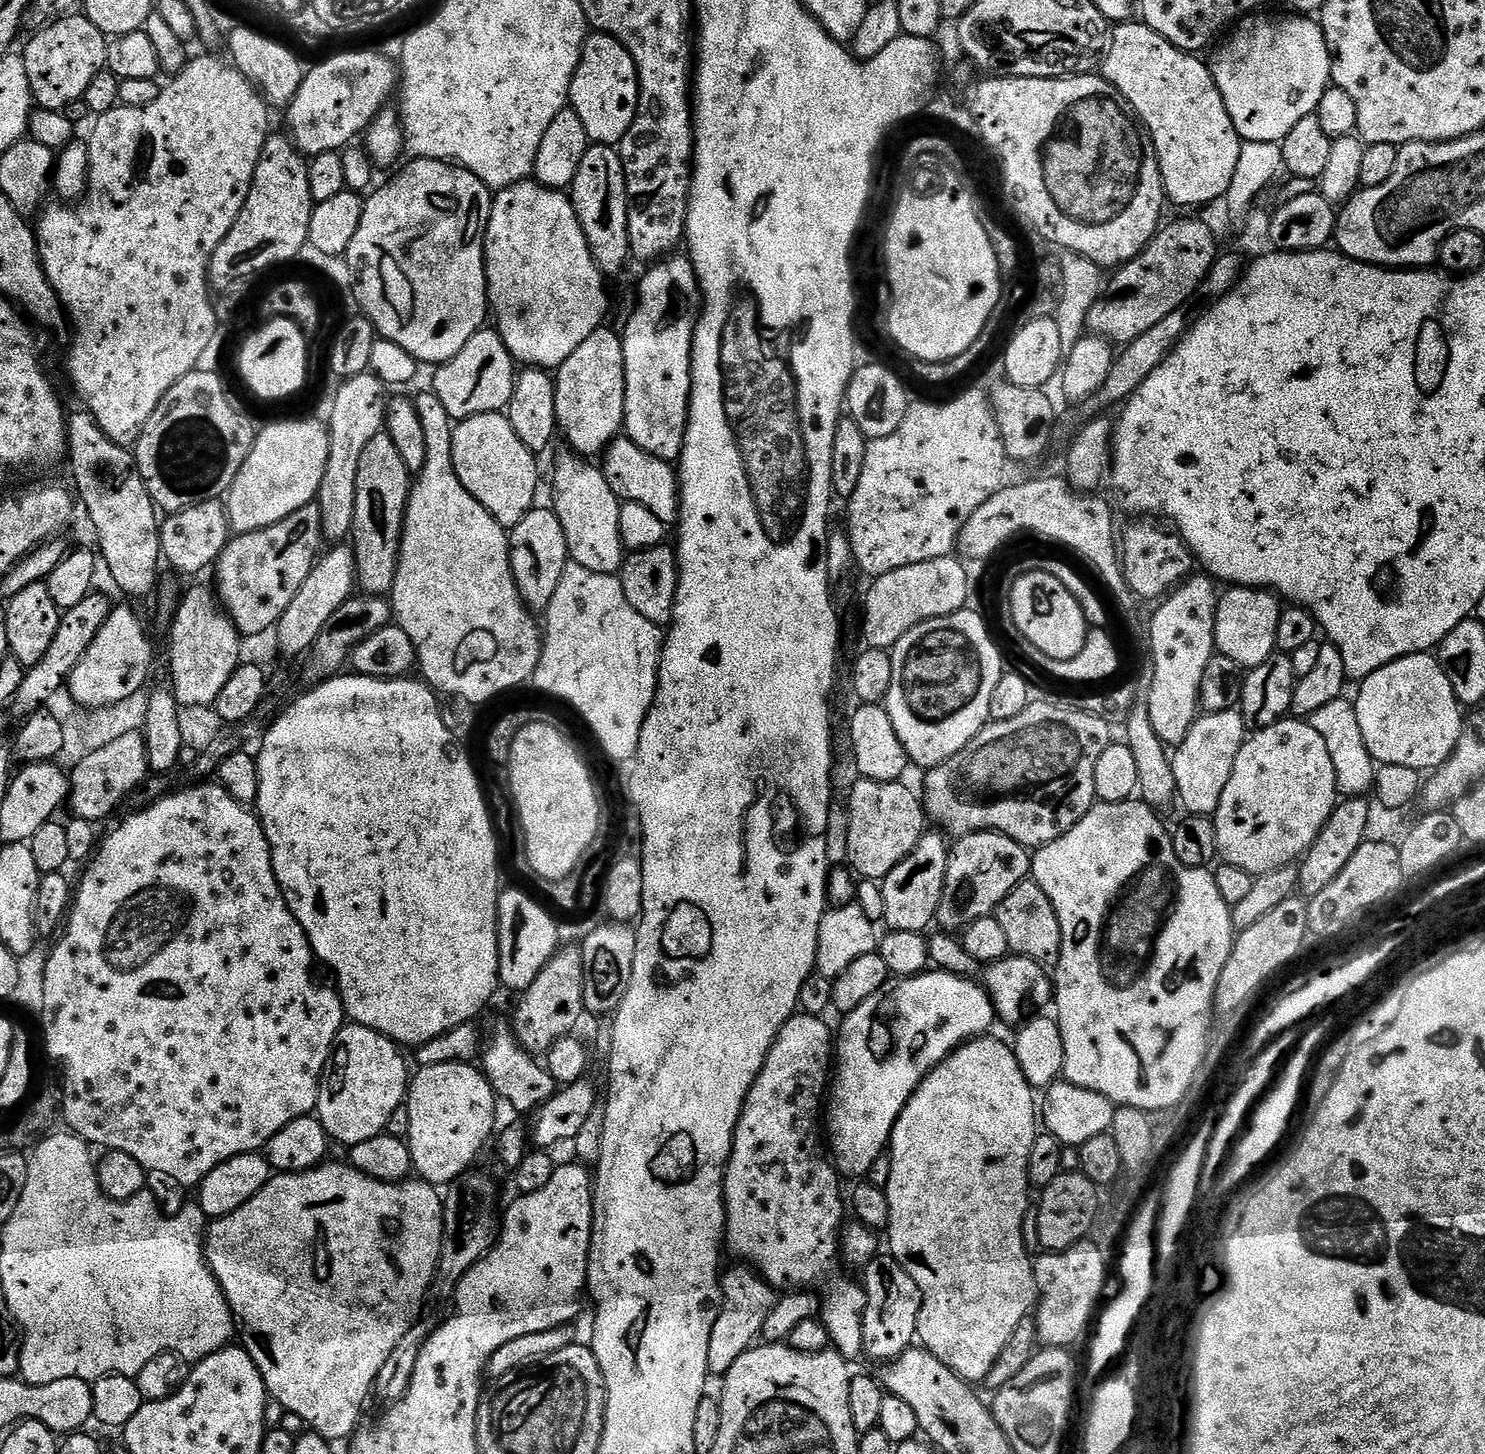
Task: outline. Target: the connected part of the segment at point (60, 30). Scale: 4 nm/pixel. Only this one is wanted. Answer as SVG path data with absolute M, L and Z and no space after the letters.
M83 14L61 16L41 28L22 49L26 78L30 78L33 101L41 108L58 112L70 102L82 100L94 74L105 71L109 37Z

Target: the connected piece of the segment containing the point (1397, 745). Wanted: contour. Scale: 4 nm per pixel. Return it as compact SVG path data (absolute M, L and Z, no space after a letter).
M1419 652L1398 658L1359 681L1358 688L1360 693L1354 696L1354 703L1359 729L1362 730L1366 750L1377 765L1410 766L1415 772L1424 774L1443 766L1462 743L1466 712L1435 655Z

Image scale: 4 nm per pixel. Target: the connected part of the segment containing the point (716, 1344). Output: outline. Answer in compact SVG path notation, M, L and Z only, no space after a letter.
M736 1266L723 1273L720 1282L722 1299L720 1301L720 1313L710 1330L710 1346L708 1347L708 1371L713 1377L723 1378L761 1339L764 1326L768 1322L768 1315L774 1311L777 1303L777 1293L767 1282L761 1278L760 1273L751 1266Z

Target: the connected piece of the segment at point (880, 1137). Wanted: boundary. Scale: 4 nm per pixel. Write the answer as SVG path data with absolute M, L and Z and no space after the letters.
M925 970L916 976L889 979L878 994L870 994L858 1010L843 1017L844 1025L834 1040L834 1075L826 1096L826 1144L841 1177L867 1177L874 1158L885 1155L892 1131L914 1090L955 1048L989 1031L998 1017L983 983L967 975Z

